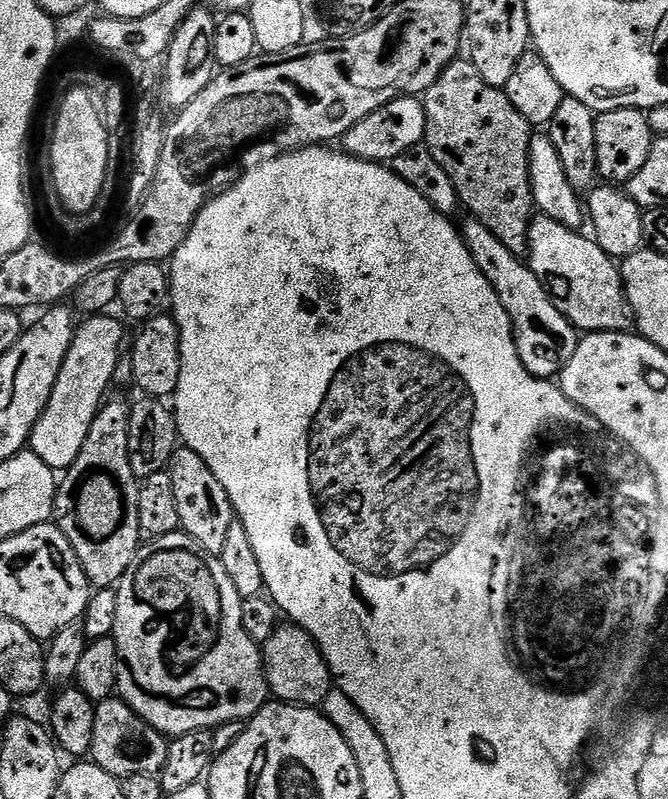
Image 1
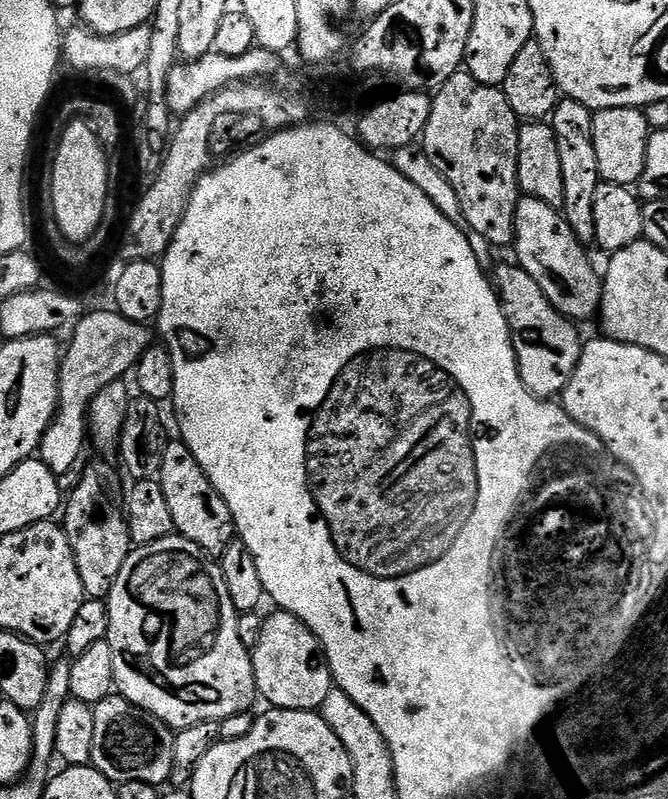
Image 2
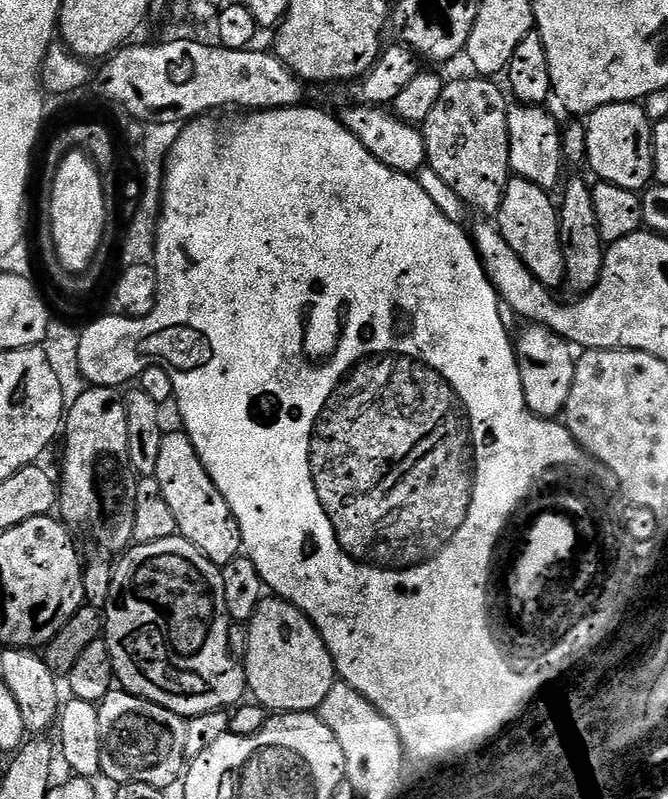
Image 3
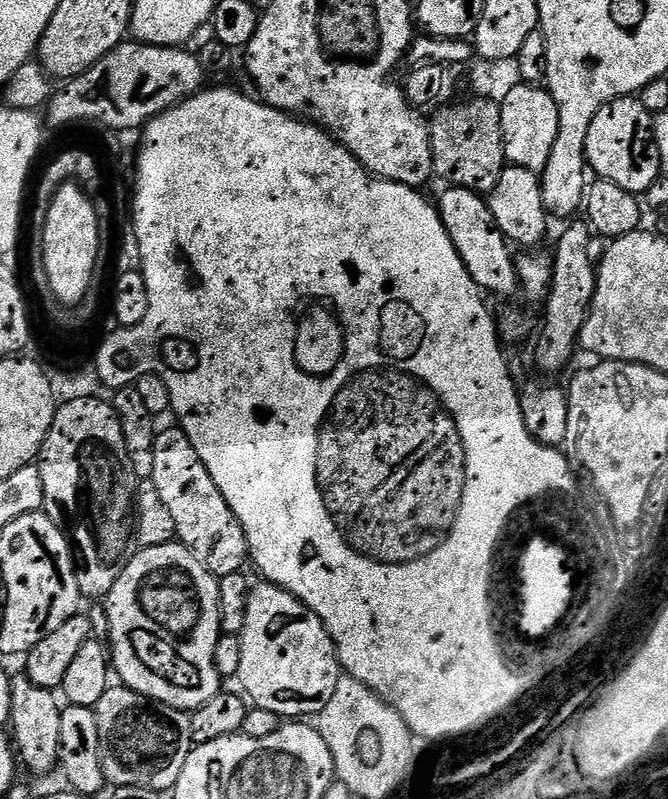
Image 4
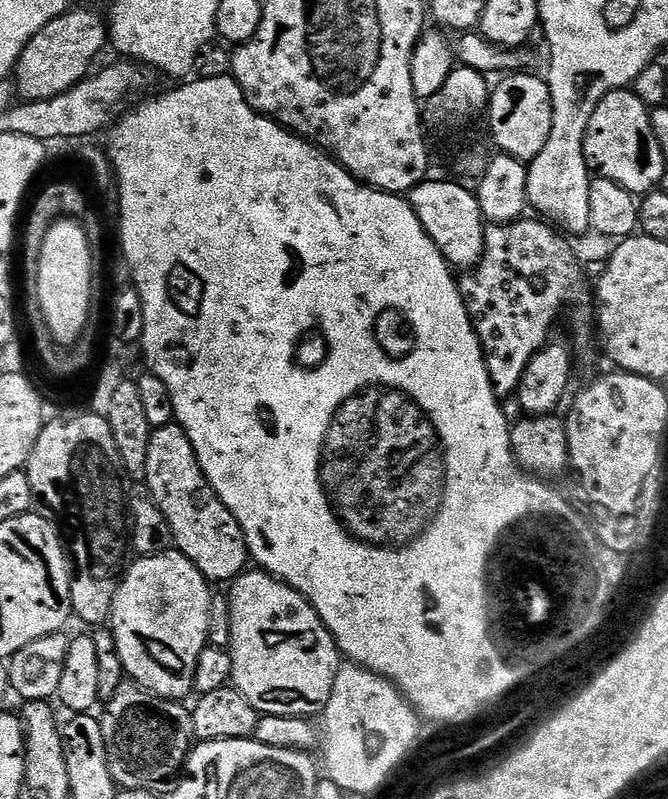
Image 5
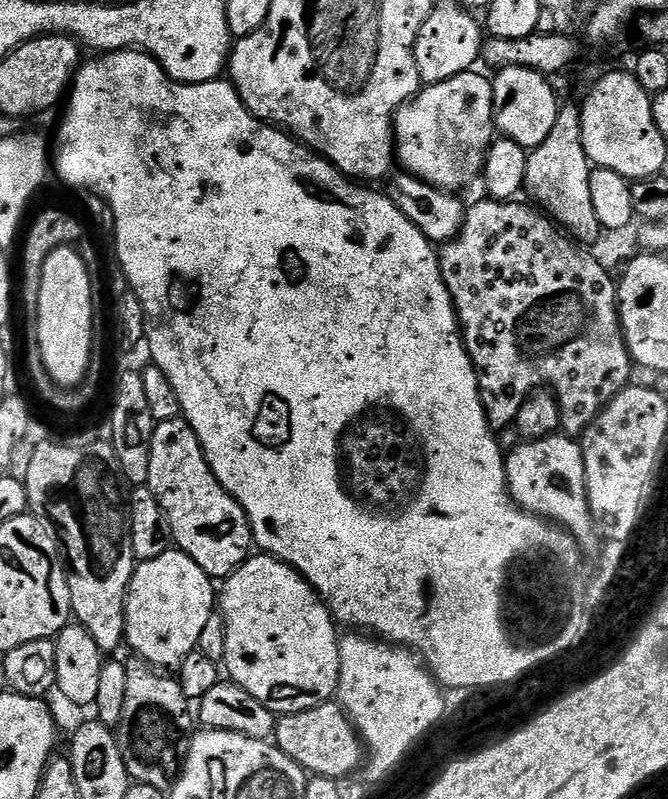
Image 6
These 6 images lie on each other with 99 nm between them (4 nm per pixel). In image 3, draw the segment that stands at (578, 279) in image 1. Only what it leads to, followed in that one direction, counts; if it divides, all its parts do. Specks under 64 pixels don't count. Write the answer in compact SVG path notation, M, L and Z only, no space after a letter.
M519 178L509 179L506 194L502 198L502 206L498 213L498 227L502 238L510 242L510 250L518 254L518 258L542 282L545 288L556 290L559 284L565 283L564 259L560 246L560 214L555 199L551 200L545 189L534 186L534 182L526 182Z

